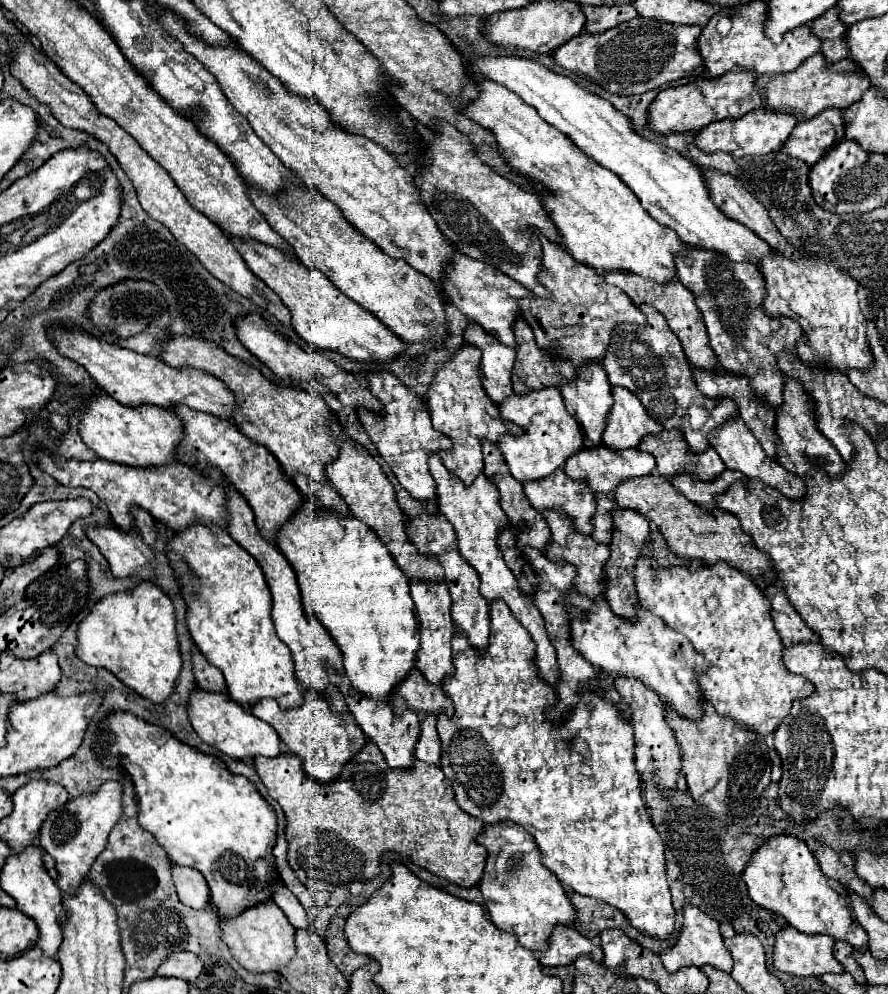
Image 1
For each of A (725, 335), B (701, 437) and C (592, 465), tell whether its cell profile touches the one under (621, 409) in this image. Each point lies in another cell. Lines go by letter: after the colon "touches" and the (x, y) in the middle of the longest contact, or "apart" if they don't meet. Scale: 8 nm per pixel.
A: apart
B: touches (641, 403)
C: touches (617, 449)

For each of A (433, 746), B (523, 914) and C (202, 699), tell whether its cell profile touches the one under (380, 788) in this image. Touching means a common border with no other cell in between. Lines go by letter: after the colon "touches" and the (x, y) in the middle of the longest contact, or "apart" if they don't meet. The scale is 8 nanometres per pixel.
A: touches (426, 761)
B: touches (485, 849)
C: touches (265, 756)

